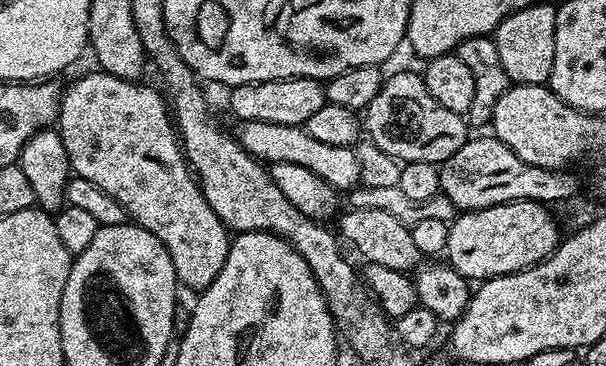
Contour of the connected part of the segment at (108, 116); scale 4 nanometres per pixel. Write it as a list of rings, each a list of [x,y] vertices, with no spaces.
[[[95,71],[96,73],[88,73],[85,77],[80,77],[73,83],[69,89],[63,90],[60,99],[60,116],[58,118],[58,132],[62,139],[62,147],[66,147],[66,155],[68,156],[68,164],[71,172],[82,179],[90,179],[90,183],[94,183],[94,187],[98,187],[102,191],[106,191],[106,195],[110,195],[124,209],[125,214],[135,224],[144,226],[146,231],[150,231],[156,236],[166,247],[166,251],[170,255],[170,259],[174,263],[174,271],[176,272],[176,280],[186,287],[190,287],[197,291],[202,291],[206,287],[210,287],[210,283],[214,283],[214,279],[218,275],[218,271],[222,271],[222,263],[226,263],[226,255],[230,244],[230,230],[220,222],[218,215],[214,215],[214,211],[210,207],[210,203],[206,203],[204,193],[185,158],[184,150],[178,140],[178,134],[174,128],[173,122],[170,120],[170,109],[166,104],[165,98],[162,96],[159,88],[151,89],[150,86],[144,85],[140,81],[128,81],[124,77],[115,77],[103,71]]]

